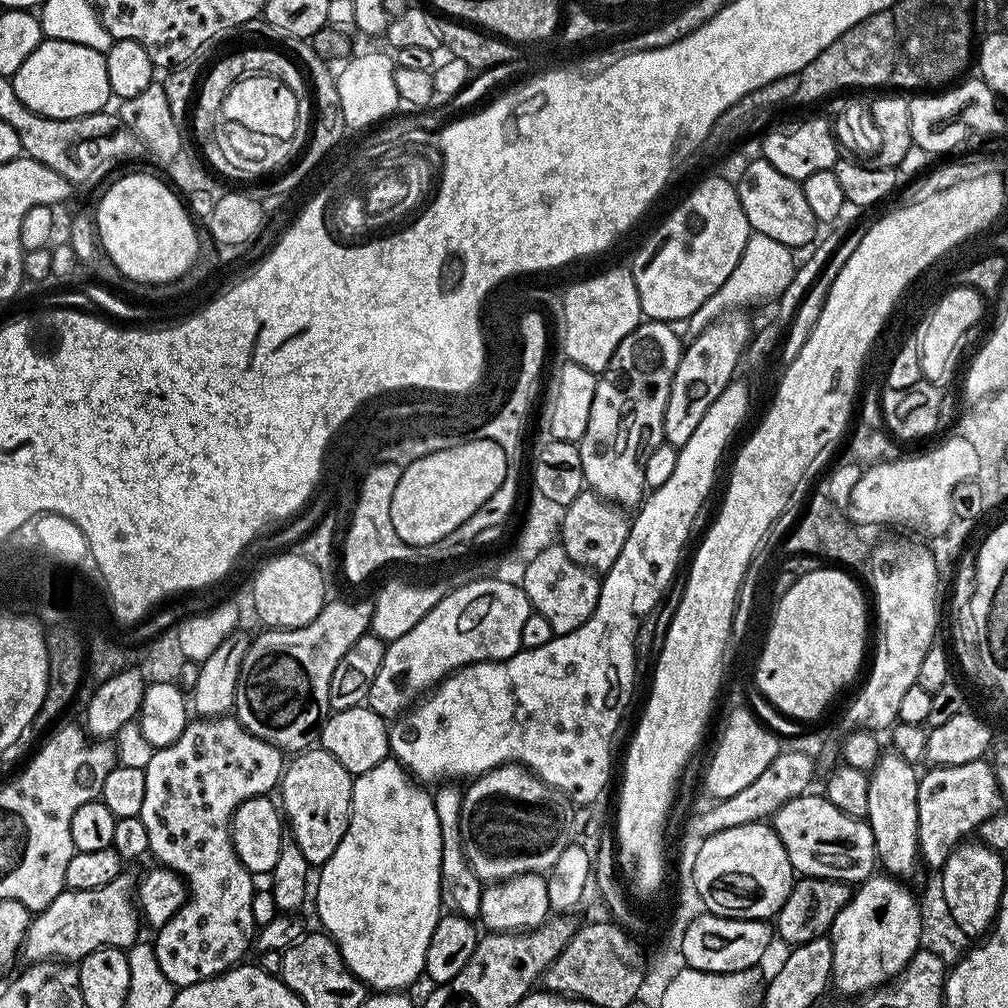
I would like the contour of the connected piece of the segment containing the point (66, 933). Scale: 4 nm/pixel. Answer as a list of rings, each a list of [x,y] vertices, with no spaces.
[[[124,870],[114,882],[98,890],[66,890],[58,894],[46,910],[31,917],[24,938],[23,959],[28,964],[54,959],[79,962],[99,948],[131,948],[142,929],[142,917],[134,903],[137,883],[137,877]]]

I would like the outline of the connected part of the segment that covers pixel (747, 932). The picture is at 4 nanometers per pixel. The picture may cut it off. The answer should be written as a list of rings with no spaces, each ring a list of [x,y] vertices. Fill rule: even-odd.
[[[705,914],[686,929],[682,941],[687,967],[703,972],[747,972],[768,952],[774,941],[774,928],[766,920],[739,920]]]

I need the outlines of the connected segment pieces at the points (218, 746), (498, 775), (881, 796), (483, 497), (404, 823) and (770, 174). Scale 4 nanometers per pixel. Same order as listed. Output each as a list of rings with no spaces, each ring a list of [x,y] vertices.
[[[235,715],[213,716],[211,718],[192,718],[189,719],[188,725],[182,730],[181,736],[177,741],[167,745],[165,748],[157,748],[152,753],[150,762],[143,768],[145,772],[146,790],[145,798],[142,801],[142,808],[139,813],[142,826],[146,826],[146,834],[148,835],[148,850],[154,857],[157,856],[159,863],[165,868],[174,870],[183,876],[184,883],[188,885],[188,900],[177,910],[170,918],[170,922],[166,922],[155,933],[154,947],[156,957],[158,958],[158,966],[162,966],[162,974],[166,974],[166,978],[170,978],[170,982],[175,984],[177,989],[185,988],[191,984],[197,984],[203,980],[221,972],[227,972],[229,968],[241,963],[245,959],[244,951],[250,948],[254,940],[254,929],[257,927],[254,922],[254,910],[252,909],[252,898],[254,895],[254,887],[252,888],[253,873],[248,871],[247,866],[238,858],[238,854],[232,845],[232,815],[234,810],[243,800],[249,800],[255,796],[267,796],[279,785],[280,777],[284,775],[286,767],[285,753],[275,748],[270,742],[266,742],[262,738],[258,738],[254,734],[250,734],[241,726]]]
[[[506,762],[502,766],[490,769],[489,772],[482,772],[469,784],[472,785],[463,789],[464,801],[462,802],[462,818],[460,819],[460,837],[462,838],[464,853],[468,859],[468,865],[478,874],[478,878],[485,882],[499,882],[531,872],[547,873],[558,861],[558,856],[562,854],[563,848],[570,843],[569,837],[564,837],[564,827],[568,824],[569,801],[561,796],[556,789],[551,788],[542,778],[535,776],[531,770],[515,762]]]
[[[888,750],[873,766],[868,777],[870,782],[870,806],[867,822],[872,828],[876,855],[883,871],[889,876],[905,878],[916,868],[921,859],[918,838],[918,786],[920,776],[917,765],[906,762],[894,750]]]
[[[464,444],[464,448],[420,460],[398,480],[396,501],[390,502],[390,520],[396,520],[394,530],[404,540],[430,547],[466,522],[486,502],[492,488],[498,490],[500,476],[504,476],[504,456],[492,444]]]
[[[394,758],[378,762],[374,770],[366,770],[366,774],[355,777],[352,782],[352,815],[348,817],[348,829],[338,842],[338,850],[330,854],[325,864],[319,865],[320,877],[314,880],[314,900],[316,896],[316,916],[320,919],[319,927],[338,946],[346,966],[369,989],[377,992],[399,992],[411,989],[416,979],[424,976],[426,950],[430,946],[430,938],[434,934],[434,926],[442,915],[440,907],[440,863],[442,862],[442,830],[438,830],[438,810],[434,810],[433,793],[423,783],[417,782]]]
[[[757,158],[752,160],[740,172],[740,181],[735,181],[742,210],[749,219],[752,232],[766,234],[766,238],[775,238],[787,248],[799,250],[816,236],[818,221],[806,203],[806,194],[802,194],[802,183],[799,180],[782,174],[769,160]]]

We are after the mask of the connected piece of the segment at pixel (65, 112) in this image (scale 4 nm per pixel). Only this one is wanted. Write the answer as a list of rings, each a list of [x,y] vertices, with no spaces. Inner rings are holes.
[[[43,39],[34,54],[22,62],[22,66],[11,77],[17,98],[30,110],[40,116],[49,116],[55,120],[89,116],[95,112],[105,111],[109,107],[108,100],[113,99],[110,90],[110,78],[106,74],[106,58],[103,52],[90,50],[90,46],[78,46],[78,42],[62,42],[61,40]]]

